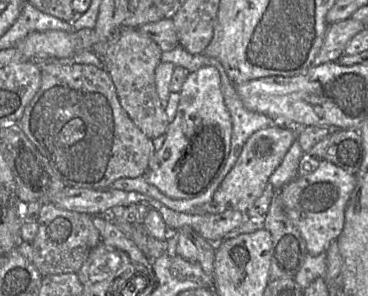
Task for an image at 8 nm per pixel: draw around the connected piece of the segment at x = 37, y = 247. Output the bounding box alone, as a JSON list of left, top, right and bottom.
[31,202,101,277]

